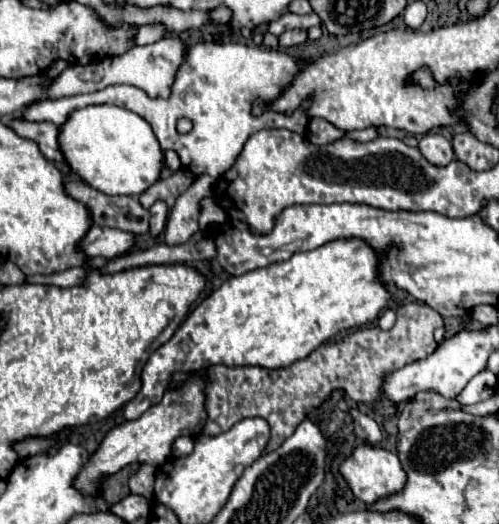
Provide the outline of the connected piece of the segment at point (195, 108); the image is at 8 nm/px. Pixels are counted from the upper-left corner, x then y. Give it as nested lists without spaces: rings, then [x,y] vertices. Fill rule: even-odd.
[[[217,41],[199,42],[187,51],[187,61],[181,65],[177,79],[171,87],[169,99],[149,99],[145,91],[133,85],[109,85],[101,91],[87,93],[87,95],[73,95],[63,99],[41,99],[31,103],[23,119],[27,121],[51,121],[55,125],[65,123],[69,111],[87,107],[87,105],[117,105],[127,111],[137,113],[143,117],[163,151],[173,149],[183,167],[189,169],[195,177],[209,175],[213,179],[221,177],[241,153],[241,147],[249,139],[249,135],[261,129],[289,129],[297,133],[305,133],[309,125],[307,109],[311,105],[311,97],[305,99],[293,113],[277,113],[271,109],[271,103],[287,89],[287,85],[311,63],[311,59],[297,61],[295,57],[273,51],[273,49],[257,49],[253,44],[245,43],[217,43]],[[263,101],[265,111],[261,115],[253,115],[253,103]],[[187,117],[193,123],[191,133],[179,135],[175,129],[177,119]]]

